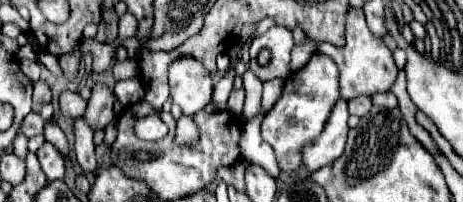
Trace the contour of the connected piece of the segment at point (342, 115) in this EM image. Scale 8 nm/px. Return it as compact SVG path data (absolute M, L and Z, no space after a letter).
M343 97L337 99L335 107L331 109L331 115L317 139L305 145L303 149L303 165L309 171L317 171L325 165L331 165L345 149L347 143L347 101Z

